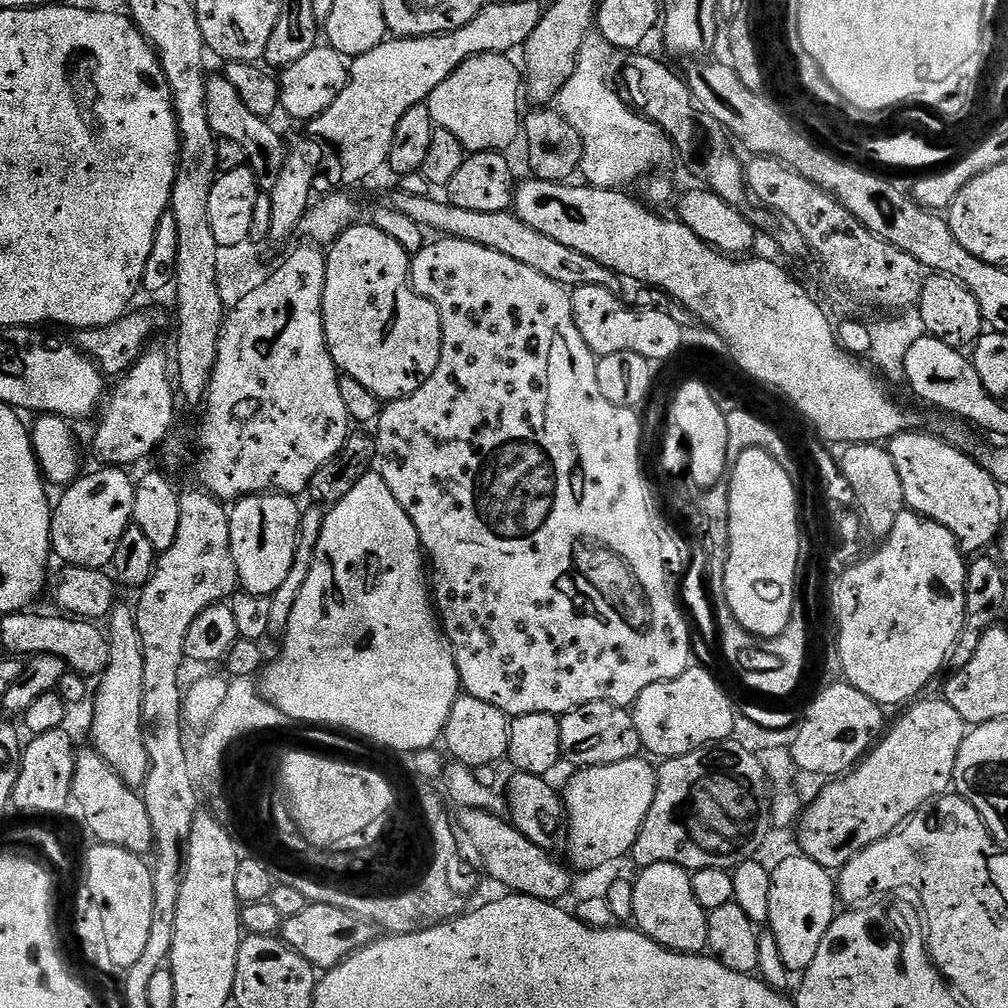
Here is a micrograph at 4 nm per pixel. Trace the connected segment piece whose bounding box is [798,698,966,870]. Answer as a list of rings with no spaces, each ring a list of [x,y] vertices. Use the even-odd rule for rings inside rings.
[[[943,698],[921,699],[907,709],[908,713],[883,733],[882,739],[869,751],[868,755],[847,774],[833,779],[803,809],[798,820],[800,828],[800,848],[803,855],[814,858],[818,866],[829,870],[839,870],[866,846],[886,838],[895,828],[913,816],[921,806],[937,796],[945,795],[953,787],[952,775],[958,750],[966,735],[964,719]]]

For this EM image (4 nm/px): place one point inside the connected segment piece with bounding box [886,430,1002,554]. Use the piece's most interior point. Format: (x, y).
(938, 481)

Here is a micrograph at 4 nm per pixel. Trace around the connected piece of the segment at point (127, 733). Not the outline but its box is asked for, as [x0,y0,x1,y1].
[91,602,148,786]

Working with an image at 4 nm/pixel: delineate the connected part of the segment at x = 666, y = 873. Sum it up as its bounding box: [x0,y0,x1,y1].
[632,864,708,953]

